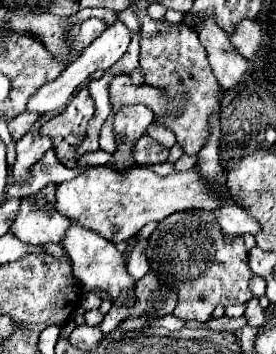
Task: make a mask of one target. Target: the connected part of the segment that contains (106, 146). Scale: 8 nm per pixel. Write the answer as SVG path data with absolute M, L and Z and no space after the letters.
M110 113L110 117L106 119L106 123L104 123L104 127L102 127L102 135L100 135L100 149L106 151L106 153L110 153L110 155L116 151L112 121L114 121L114 113Z

